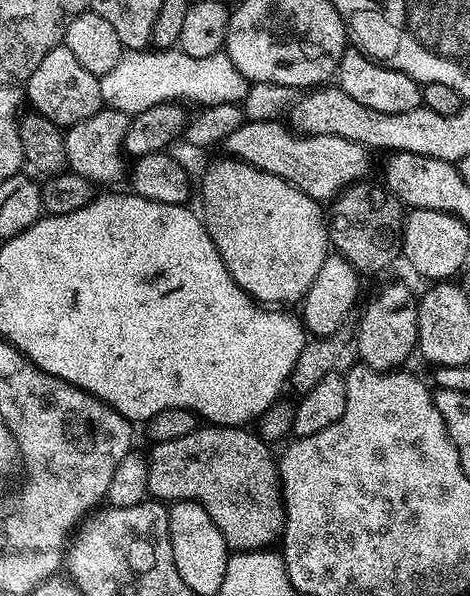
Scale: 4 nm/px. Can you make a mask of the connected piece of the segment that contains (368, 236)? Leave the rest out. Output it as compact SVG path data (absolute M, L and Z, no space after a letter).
M360 180L344 186L329 206L329 242L360 275L379 274L400 257L403 248L403 219L405 207L390 190L382 185L370 186Z

